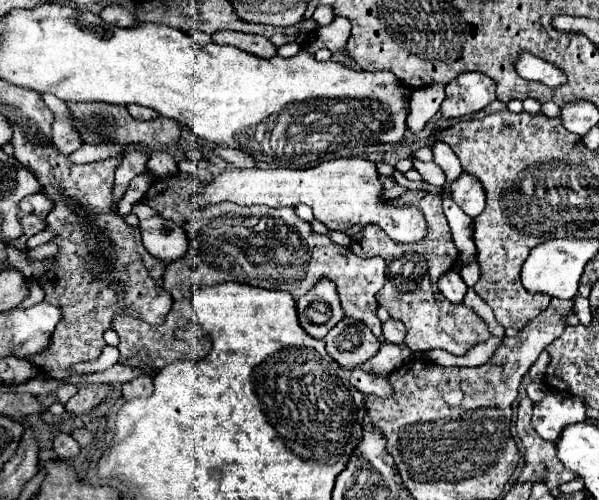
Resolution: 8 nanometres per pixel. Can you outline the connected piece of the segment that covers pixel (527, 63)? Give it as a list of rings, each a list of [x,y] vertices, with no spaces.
[[[521,52],[515,60],[515,70],[523,80],[529,82],[541,82],[549,88],[557,88],[561,84],[567,82],[565,72],[561,72],[559,68],[555,68],[553,64],[549,64],[547,60],[529,54],[529,52]]]

